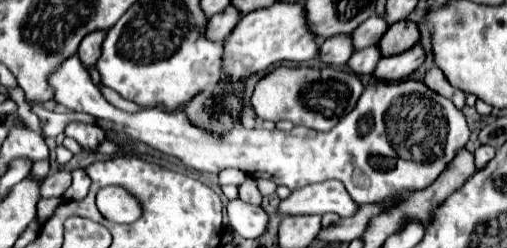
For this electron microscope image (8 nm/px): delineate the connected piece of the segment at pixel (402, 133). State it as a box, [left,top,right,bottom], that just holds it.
[47,53,469,205]

